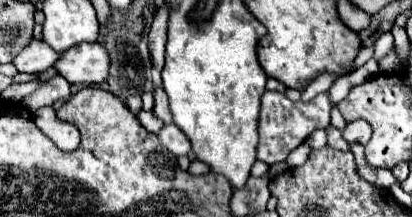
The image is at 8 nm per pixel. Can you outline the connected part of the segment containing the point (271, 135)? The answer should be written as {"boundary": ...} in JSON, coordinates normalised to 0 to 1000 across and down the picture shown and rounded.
{"boundary":[[[646,419],[636,438],[636,502],[631,502],[631,659],[626,659],[626,733],[670,760],[694,742],[699,705],[718,687],[728,659],[738,659],[743,622],[752,622],[767,594],[791,594],[801,576],[801,447],[796,429],[767,438],[757,465],[704,465],[689,429],[680,419]]]}

